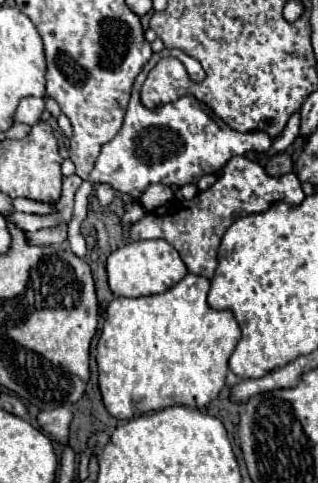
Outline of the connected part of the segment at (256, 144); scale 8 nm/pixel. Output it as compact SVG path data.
M164 49L160 53L154 53L152 55L154 61L148 61L144 65L144 73L140 73L134 81L122 129L112 141L108 141L102 147L100 157L90 173L90 183L94 185L108 183L114 191L130 195L132 201L138 201L138 197L142 197L142 193L152 183L164 183L176 187L198 183L202 175L220 171L232 155L246 155L248 151L266 153L272 147L272 139L266 133L262 133L261 130L240 133L231 129L222 121L214 119L214 113L206 105L196 101L192 95L186 95L180 101L168 103L156 111L148 111L141 103L140 89L150 70L162 57L166 57L166 53L168 57L178 57L180 61L184 61L184 67L188 65L186 71L190 79L194 81L204 79L204 69L200 67L200 63L194 57L186 55L184 51Z

